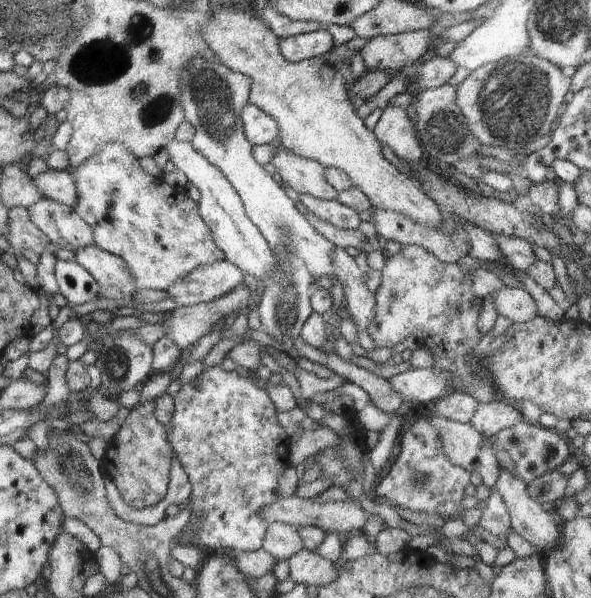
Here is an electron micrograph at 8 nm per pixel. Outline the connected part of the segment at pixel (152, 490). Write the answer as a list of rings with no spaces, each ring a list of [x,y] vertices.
[[[154,401],[135,406],[119,432],[107,443],[101,465],[116,483],[121,499],[133,509],[157,505],[167,495],[173,450],[165,441],[165,428],[154,416]]]

